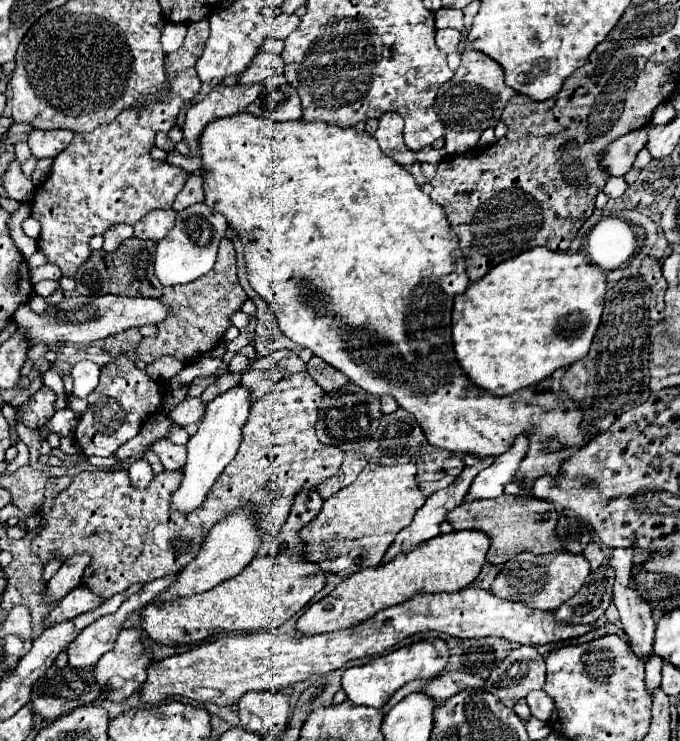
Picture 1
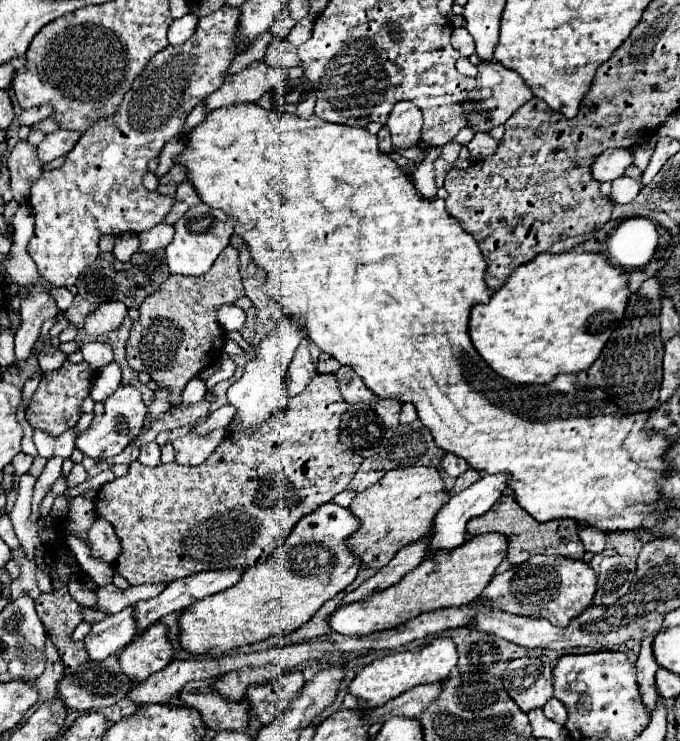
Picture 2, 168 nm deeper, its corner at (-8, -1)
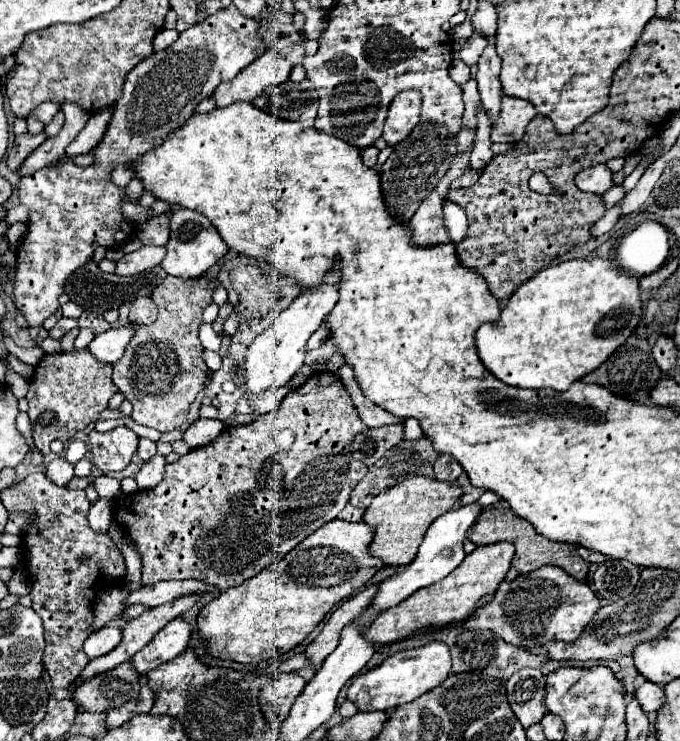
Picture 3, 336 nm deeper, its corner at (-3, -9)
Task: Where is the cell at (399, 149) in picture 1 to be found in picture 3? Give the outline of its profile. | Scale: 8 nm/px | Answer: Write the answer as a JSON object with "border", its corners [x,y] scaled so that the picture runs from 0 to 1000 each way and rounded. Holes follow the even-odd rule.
{"border":[[[612,121],[588,124],[579,132],[579,138],[571,146],[571,159],[562,181],[562,186],[574,197],[582,197],[585,192],[597,189],[609,175],[609,170],[618,165],[618,138],[621,138],[621,130]]]}

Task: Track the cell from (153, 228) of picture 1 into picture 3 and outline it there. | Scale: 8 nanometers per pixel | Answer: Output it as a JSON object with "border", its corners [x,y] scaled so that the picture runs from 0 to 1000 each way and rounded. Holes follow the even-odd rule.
{"border":[[[212,329],[200,340],[182,343],[174,351],[171,370],[176,370],[176,372],[194,372],[194,370],[212,367],[212,364],[221,364],[221,362],[226,362],[226,359],[232,359],[238,354],[241,343],[244,343],[244,335],[241,332]]]}

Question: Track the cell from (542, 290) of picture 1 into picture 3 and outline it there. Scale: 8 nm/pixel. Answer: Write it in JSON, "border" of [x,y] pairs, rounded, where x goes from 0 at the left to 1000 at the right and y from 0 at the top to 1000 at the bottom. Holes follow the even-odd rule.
{"border":[[[832,351],[791,367],[759,389],[741,410],[732,435],[709,437],[700,448],[700,470],[709,491],[741,518],[762,524],[835,526],[841,516],[876,499],[921,456],[941,432],[938,375],[915,367],[903,351]]]}

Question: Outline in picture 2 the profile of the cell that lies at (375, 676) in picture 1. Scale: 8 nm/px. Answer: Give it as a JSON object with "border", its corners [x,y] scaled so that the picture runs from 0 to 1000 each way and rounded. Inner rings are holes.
{"border":[[[640,861],[634,869],[628,869],[613,880],[587,880],[587,883],[549,891],[546,896],[540,896],[525,907],[525,912],[513,926],[513,934],[528,945],[531,955],[563,953],[566,947],[590,939],[593,934],[616,923],[637,923],[654,918],[669,901],[669,896],[672,896],[669,866],[663,866],[663,861]]]}

